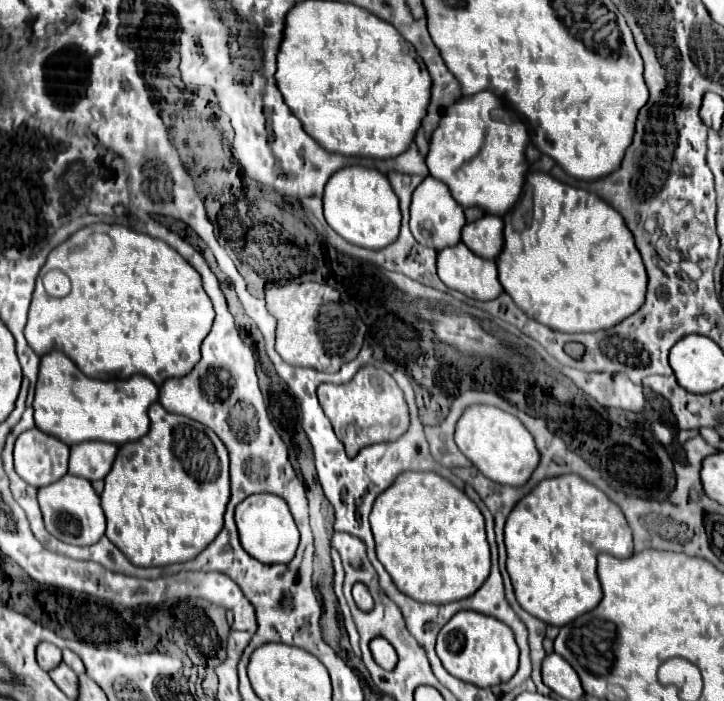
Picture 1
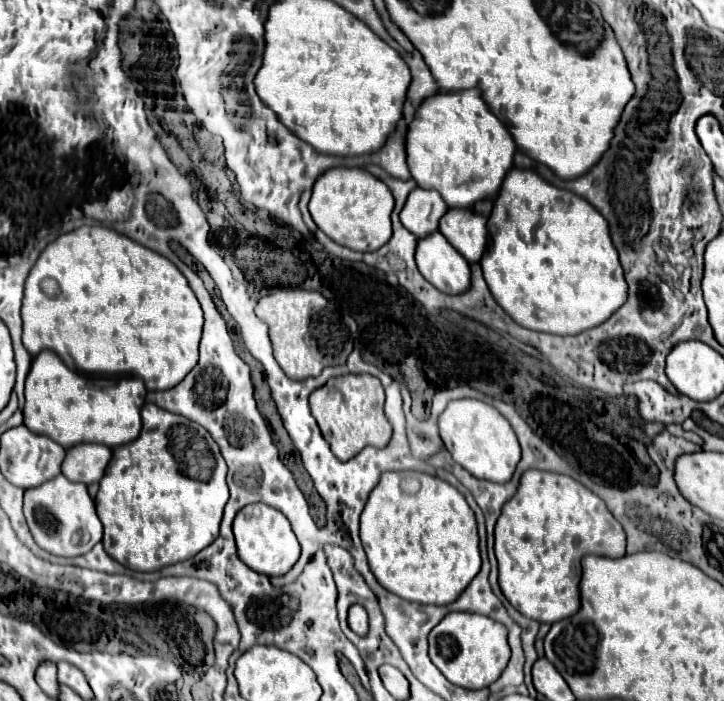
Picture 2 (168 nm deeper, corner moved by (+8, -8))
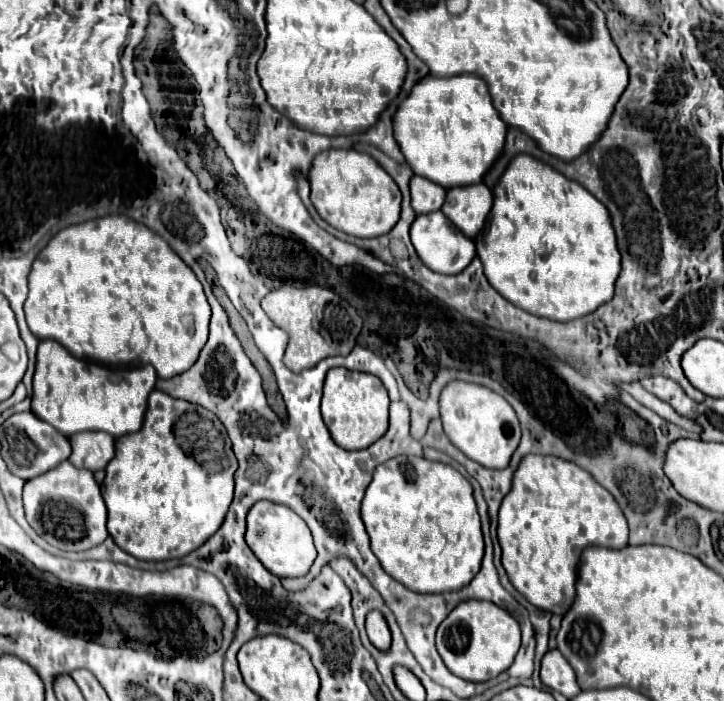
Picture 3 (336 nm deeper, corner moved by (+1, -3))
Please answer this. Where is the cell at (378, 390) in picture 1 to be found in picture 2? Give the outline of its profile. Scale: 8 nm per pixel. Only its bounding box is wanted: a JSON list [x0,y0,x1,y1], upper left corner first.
[310,374,392,462]

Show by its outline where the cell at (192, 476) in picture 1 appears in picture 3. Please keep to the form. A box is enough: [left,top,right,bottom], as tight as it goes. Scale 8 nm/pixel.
[101,389,237,561]

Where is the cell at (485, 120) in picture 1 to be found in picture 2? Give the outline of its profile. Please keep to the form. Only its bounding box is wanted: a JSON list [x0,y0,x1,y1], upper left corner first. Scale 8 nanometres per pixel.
[406,90,514,208]

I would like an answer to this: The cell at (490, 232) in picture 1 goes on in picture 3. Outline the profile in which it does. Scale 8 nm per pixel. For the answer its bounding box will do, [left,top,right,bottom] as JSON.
[441,183,491,241]

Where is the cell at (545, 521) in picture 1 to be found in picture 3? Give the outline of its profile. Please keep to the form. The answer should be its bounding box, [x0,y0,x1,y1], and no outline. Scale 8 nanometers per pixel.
[499,455,629,615]

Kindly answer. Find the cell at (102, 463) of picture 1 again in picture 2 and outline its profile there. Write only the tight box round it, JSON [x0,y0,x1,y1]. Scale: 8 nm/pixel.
[62,444,112,482]

